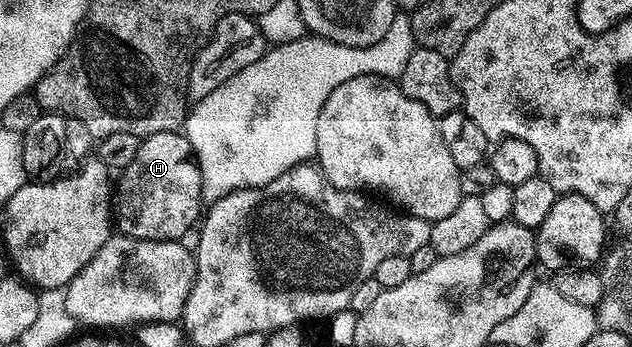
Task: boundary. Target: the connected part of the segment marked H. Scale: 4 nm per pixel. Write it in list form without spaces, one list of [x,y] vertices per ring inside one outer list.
[[[185,133],[145,135],[139,141],[136,160],[117,175],[112,190],[112,222],[117,233],[140,240],[182,240],[195,229],[203,210],[201,170]]]

